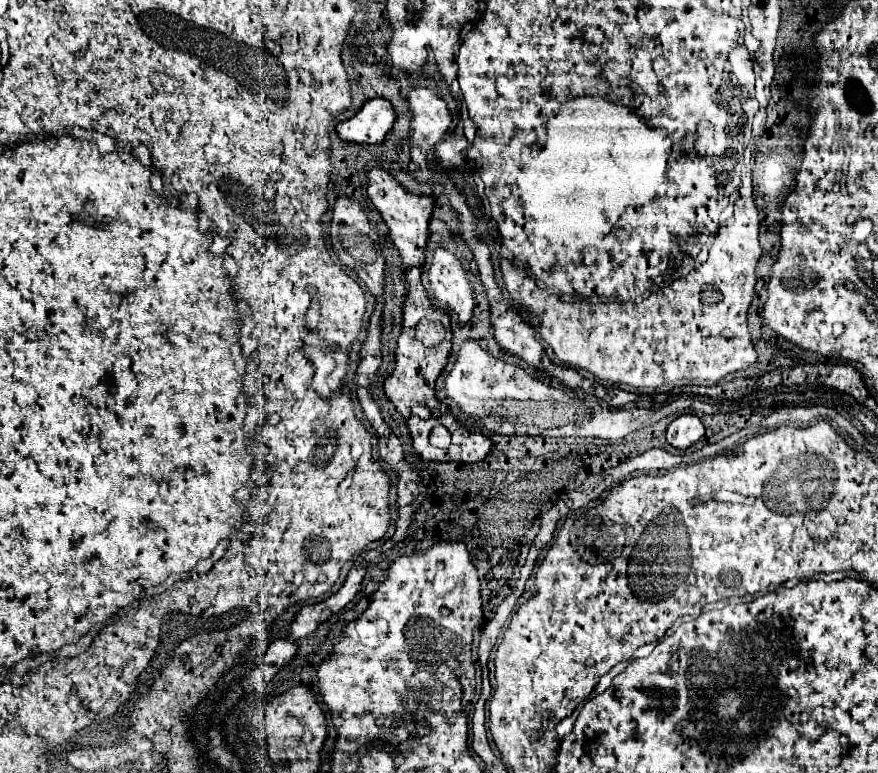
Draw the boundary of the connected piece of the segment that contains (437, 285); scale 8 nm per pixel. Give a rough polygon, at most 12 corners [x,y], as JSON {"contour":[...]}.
{"contour":[[432,252],[432,298],[454,310],[458,322],[472,318],[474,296],[460,260]]}

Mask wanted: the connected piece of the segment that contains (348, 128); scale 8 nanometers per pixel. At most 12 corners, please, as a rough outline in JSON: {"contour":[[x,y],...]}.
{"contour":[[370,98],[336,132],[348,142],[384,140],[396,116],[388,100]]}

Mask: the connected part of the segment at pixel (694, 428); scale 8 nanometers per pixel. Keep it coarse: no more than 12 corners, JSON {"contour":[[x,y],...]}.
{"contour":[[694,414],[678,416],[666,430],[674,448],[688,448],[704,436]]}

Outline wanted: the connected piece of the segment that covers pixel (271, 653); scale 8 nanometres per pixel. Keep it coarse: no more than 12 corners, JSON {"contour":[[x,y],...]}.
{"contour":[[274,640],[256,662],[274,666],[274,676],[296,652],[290,640]]}

